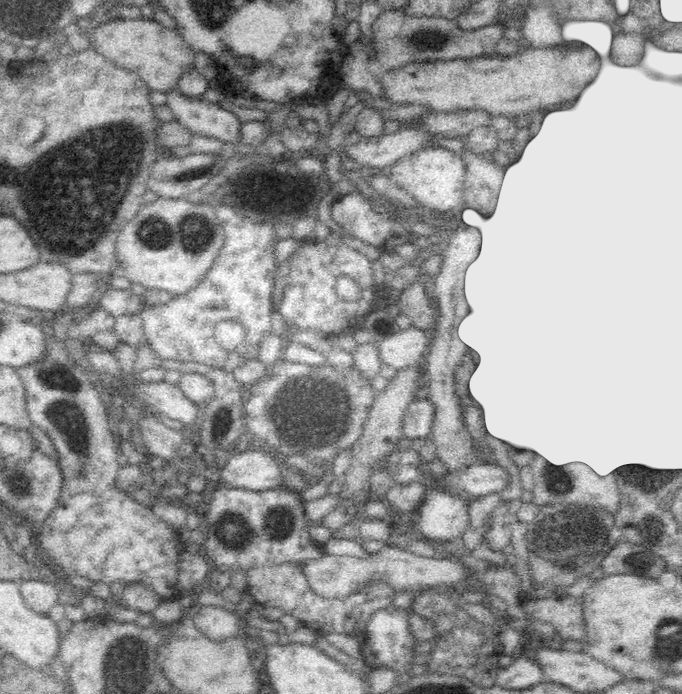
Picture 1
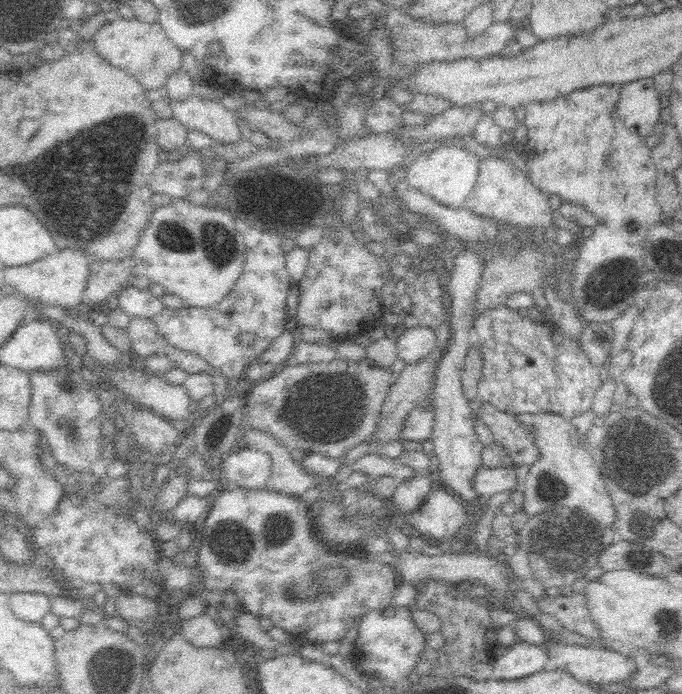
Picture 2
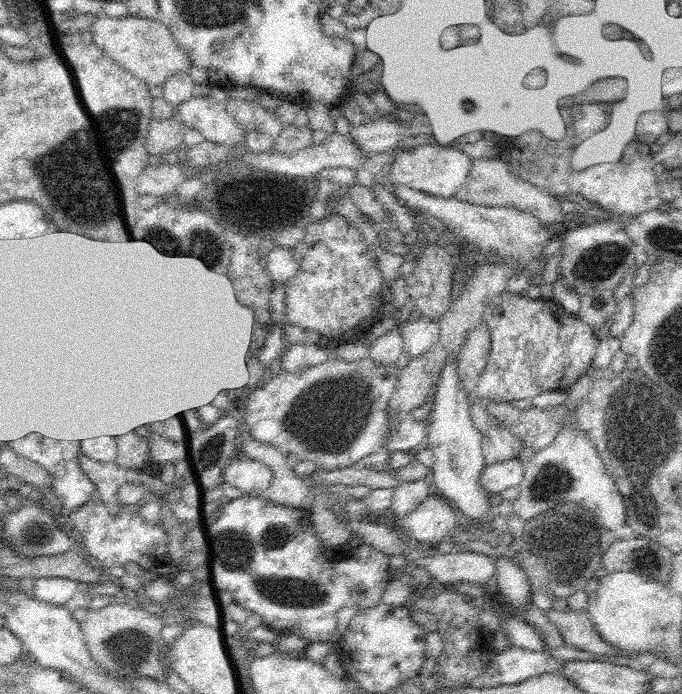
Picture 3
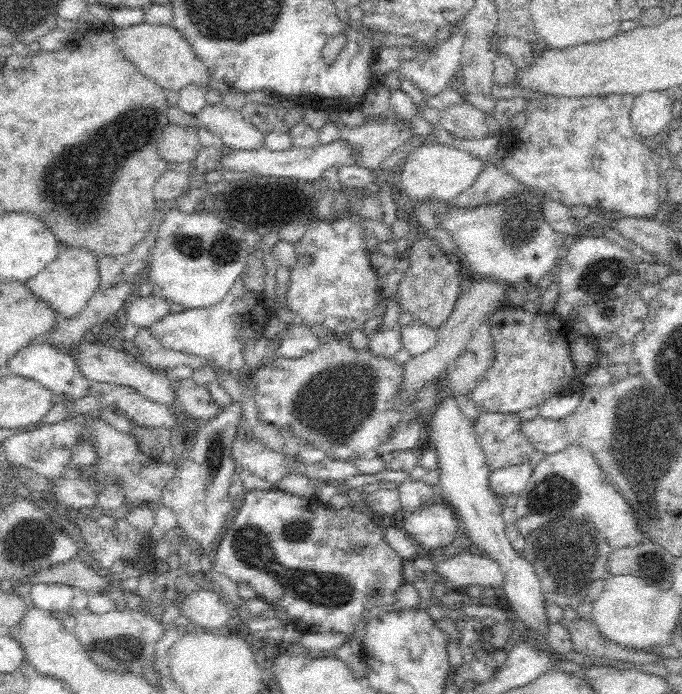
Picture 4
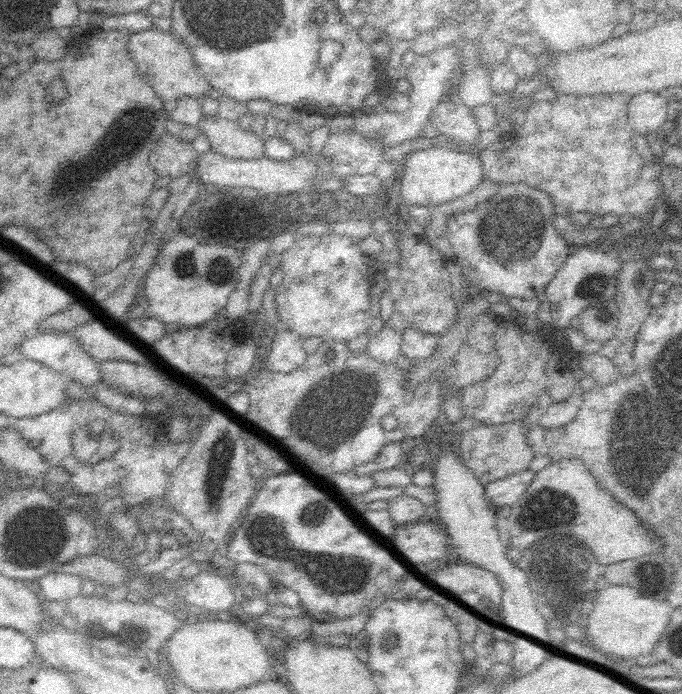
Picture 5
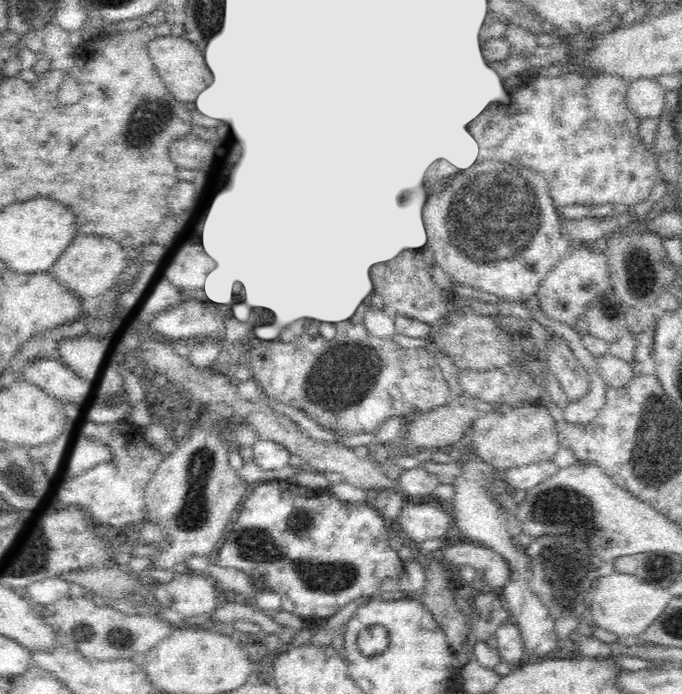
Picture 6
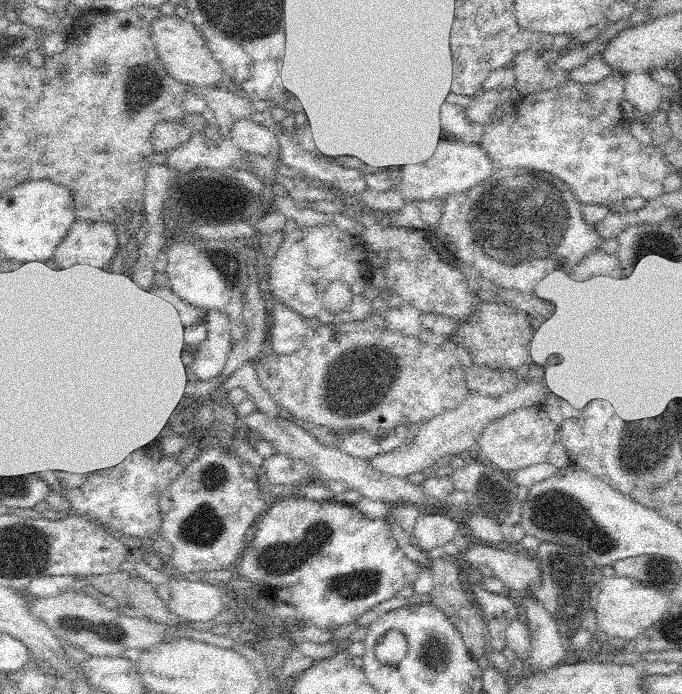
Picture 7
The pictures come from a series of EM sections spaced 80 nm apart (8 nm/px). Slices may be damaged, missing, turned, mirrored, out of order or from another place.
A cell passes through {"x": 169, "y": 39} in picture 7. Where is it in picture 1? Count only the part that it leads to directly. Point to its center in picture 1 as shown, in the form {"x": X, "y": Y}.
{"x": 158, "y": 54}

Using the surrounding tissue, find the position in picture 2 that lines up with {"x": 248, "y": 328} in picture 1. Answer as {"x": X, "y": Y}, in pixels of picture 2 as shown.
{"x": 264, "y": 335}

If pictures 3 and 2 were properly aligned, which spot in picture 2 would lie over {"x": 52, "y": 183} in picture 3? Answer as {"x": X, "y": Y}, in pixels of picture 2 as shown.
{"x": 45, "y": 189}

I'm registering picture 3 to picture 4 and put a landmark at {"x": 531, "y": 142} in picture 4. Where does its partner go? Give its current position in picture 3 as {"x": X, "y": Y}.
{"x": 525, "y": 143}

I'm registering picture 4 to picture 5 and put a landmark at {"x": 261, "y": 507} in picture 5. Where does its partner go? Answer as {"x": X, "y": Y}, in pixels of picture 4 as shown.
{"x": 252, "y": 521}

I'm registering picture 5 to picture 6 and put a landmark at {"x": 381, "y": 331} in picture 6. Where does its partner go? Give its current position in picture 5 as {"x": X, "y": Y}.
{"x": 392, "y": 349}

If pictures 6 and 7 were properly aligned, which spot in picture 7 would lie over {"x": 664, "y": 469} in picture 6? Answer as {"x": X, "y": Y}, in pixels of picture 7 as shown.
{"x": 647, "y": 466}

